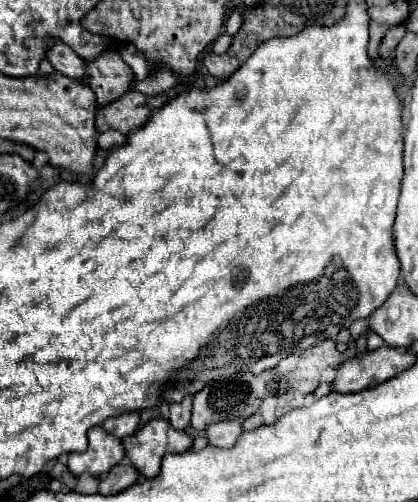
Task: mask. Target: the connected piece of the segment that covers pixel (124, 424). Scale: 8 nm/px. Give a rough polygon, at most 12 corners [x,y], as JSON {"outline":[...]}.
{"outline":[[139,412],[107,418],[103,428],[117,438],[131,436]]}

